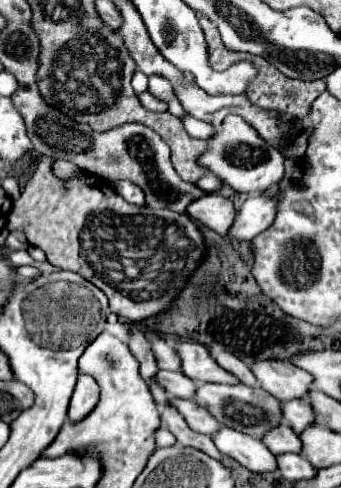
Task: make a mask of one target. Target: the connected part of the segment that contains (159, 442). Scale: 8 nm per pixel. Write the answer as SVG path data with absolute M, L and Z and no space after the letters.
M161 426L161 430L157 430L157 434L155 434L155 443L157 448L173 446L175 436L165 426Z

